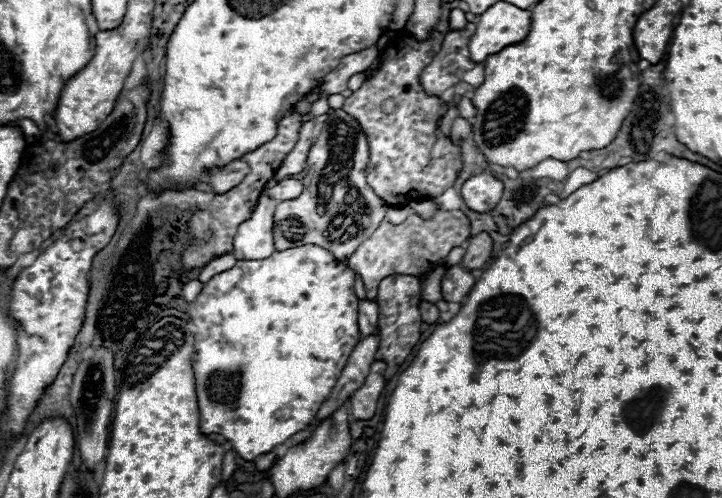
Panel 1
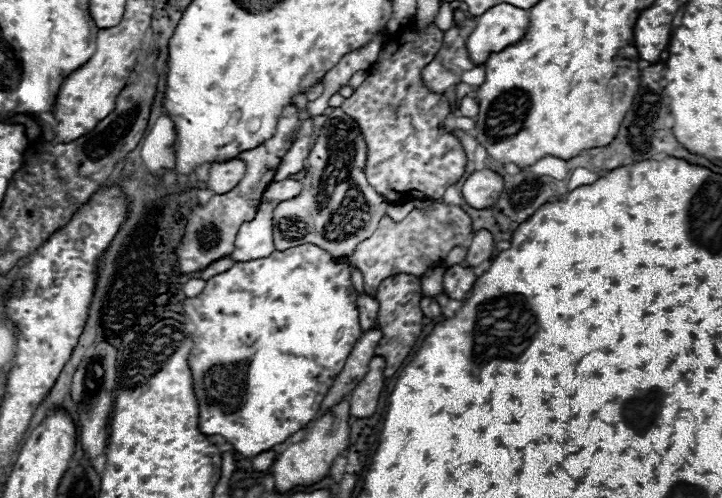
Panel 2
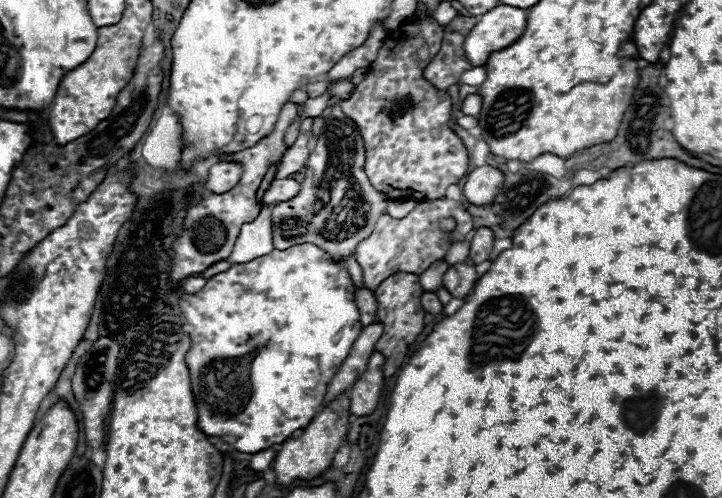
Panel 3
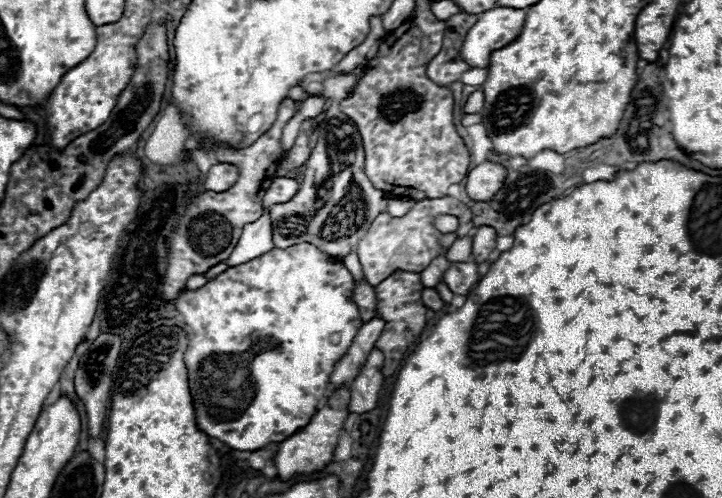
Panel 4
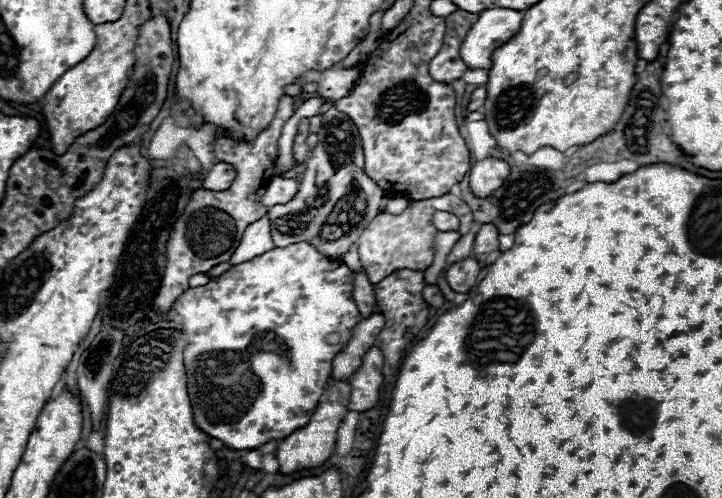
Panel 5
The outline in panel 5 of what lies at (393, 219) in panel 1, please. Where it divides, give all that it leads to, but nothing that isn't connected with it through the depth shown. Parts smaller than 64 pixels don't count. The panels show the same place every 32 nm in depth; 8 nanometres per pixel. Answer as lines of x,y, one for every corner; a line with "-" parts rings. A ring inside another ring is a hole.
392,196
390,200
388,200
388,204
386,204
386,210
390,212
390,214
402,214
408,206
412,204
412,200
408,200
406,196

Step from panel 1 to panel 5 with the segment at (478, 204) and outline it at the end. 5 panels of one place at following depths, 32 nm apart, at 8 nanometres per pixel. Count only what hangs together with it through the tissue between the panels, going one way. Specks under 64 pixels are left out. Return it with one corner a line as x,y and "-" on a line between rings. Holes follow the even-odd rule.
486,158
482,162
476,162
470,170
470,192
478,198
488,198
510,174
510,166
502,160

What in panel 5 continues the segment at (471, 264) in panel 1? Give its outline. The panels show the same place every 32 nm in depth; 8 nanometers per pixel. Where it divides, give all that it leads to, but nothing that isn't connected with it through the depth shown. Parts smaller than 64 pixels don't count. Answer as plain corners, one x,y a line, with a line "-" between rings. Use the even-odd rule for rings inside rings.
482,224
476,238
474,238
474,250
472,256
478,262
484,262
484,258
498,248
498,228
492,224

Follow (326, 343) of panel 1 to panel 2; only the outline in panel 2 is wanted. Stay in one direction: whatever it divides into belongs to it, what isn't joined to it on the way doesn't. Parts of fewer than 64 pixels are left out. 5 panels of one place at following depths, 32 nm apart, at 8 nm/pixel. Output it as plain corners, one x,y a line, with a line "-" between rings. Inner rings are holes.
302,244
302,246
282,250
282,252
274,250
272,256
250,260
250,262
236,262
228,272
212,276
212,280
206,282
204,290
196,298
184,300
184,312
190,318
190,322
196,324
196,334
192,336
194,346
192,346
188,362
190,362
190,368
192,368
194,392
196,392
198,410
200,410
200,420
198,420
200,430
204,434
224,436
226,442
230,442
236,452
240,452
246,458
254,458
262,452
268,452
272,446
282,444
294,432
306,428
316,418
324,396
328,394
330,386
334,384
334,378
342,372
342,368
346,364
346,358
350,356
354,344
362,336
362,330
360,330
360,324
358,324
356,298
358,298
358,294
352,286
352,274
350,274
348,264
334,260
332,254
328,254
326,250
322,250
314,244

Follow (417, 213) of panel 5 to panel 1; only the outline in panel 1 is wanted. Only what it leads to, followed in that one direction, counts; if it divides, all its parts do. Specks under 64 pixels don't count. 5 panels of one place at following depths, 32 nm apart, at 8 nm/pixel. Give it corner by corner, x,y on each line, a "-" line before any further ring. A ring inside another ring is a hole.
442,208
436,210
436,216
430,222
420,220
414,212
404,220
404,224
394,226
390,222
382,222
380,228
364,242
360,248
346,260
346,264
358,274
366,288
366,298
376,300
376,290
382,278
390,274
410,274
410,276
424,276
434,264
442,262
454,246
460,246
470,236
468,218
460,212
444,212

